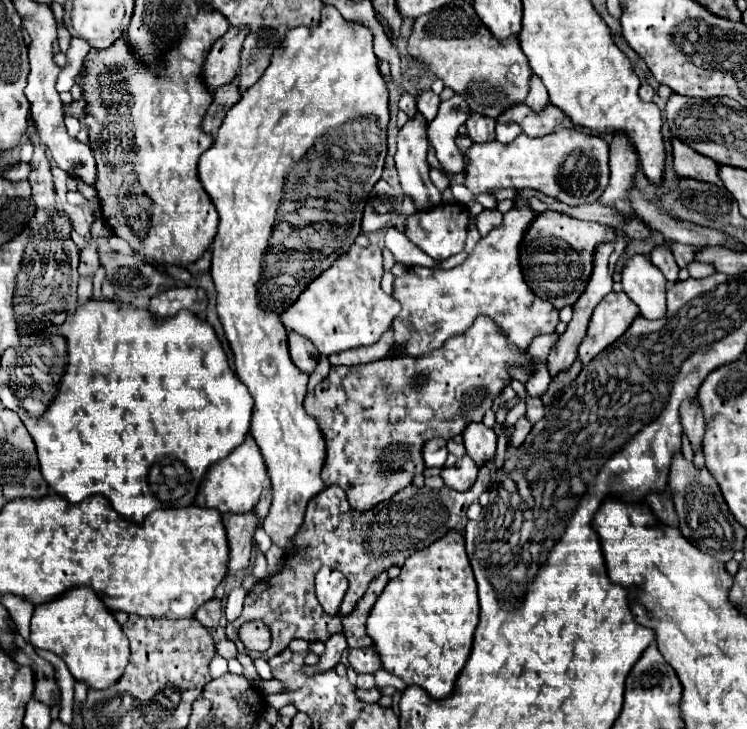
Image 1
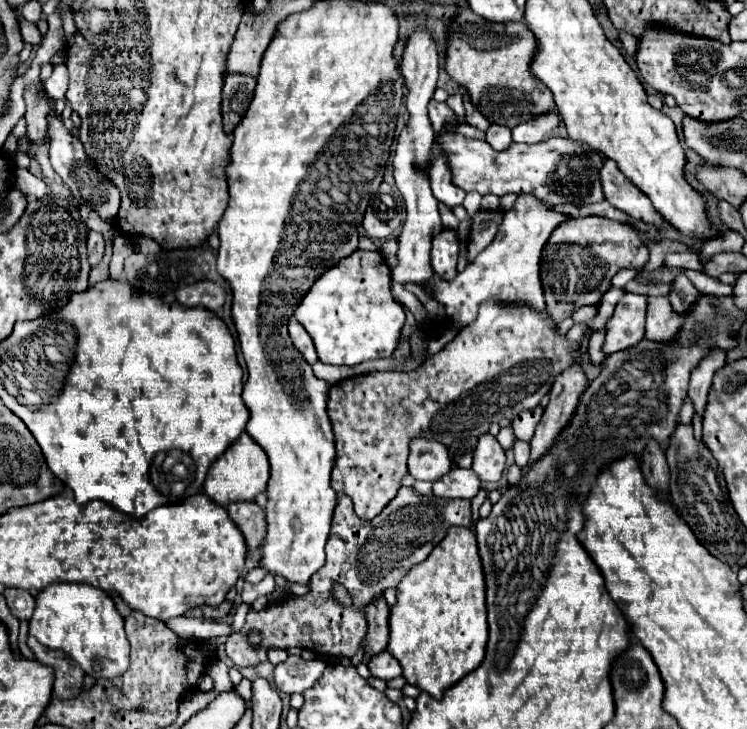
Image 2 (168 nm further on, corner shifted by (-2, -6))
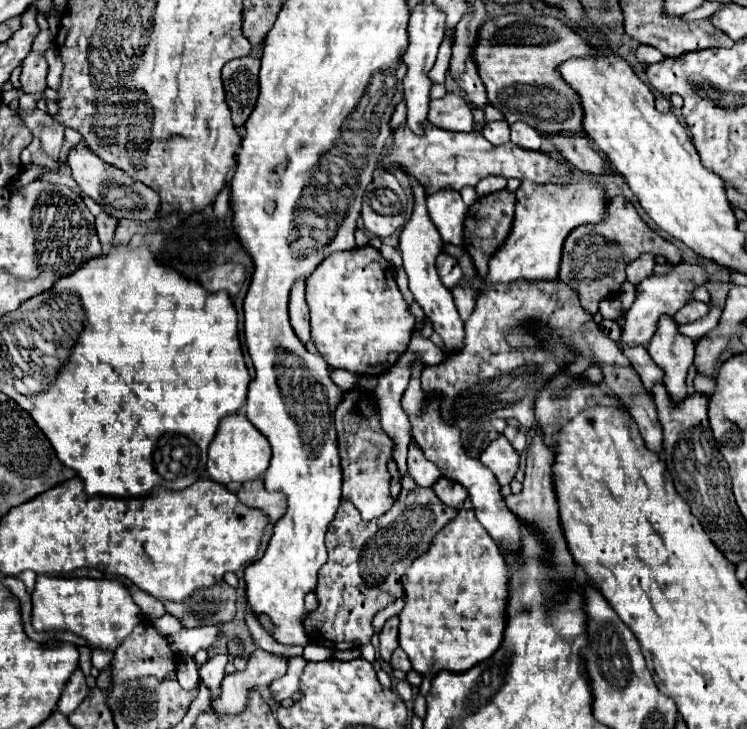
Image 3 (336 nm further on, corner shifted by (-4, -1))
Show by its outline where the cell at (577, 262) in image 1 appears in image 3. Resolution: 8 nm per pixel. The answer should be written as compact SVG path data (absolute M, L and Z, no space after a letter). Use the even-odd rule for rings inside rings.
M614 196L606 206L606 218L598 224L584 224L572 230L562 246L562 260L560 260L560 272L558 282L570 286L576 290L580 304L588 314L598 312L598 302L610 294L618 294L622 282L626 280L624 268L636 260L640 254L652 252L654 256L668 256L670 262L680 262L680 252L674 244L666 242L662 236L658 236L654 230L650 230L628 198Z

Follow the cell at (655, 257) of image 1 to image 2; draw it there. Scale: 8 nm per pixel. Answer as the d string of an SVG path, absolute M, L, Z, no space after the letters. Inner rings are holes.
M678 275L672 281L672 293L668 295L674 311L678 315L684 315L690 307L694 307L694 299L698 299L698 289L692 285L692 281L686 275Z

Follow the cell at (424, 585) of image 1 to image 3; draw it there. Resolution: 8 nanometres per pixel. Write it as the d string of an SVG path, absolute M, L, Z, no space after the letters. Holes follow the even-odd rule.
M472 508L460 510L456 520L448 522L448 526L436 534L428 554L412 562L402 578L402 584L406 606L400 612L400 648L408 654L412 670L422 676L419 686L422 695L428 694L432 678L440 670L466 672L496 652L504 634L508 566L504 566L504 556L500 554L498 544L490 538L484 526L480 526Z

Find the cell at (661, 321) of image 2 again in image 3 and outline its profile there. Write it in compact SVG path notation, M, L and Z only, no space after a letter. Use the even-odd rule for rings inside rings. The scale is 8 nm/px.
M662 316L658 330L650 340L648 352L652 360L664 368L664 386L676 400L686 398L686 374L694 358L694 340L678 332L678 324L670 316Z

